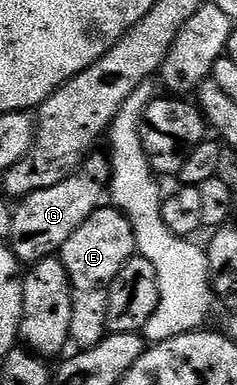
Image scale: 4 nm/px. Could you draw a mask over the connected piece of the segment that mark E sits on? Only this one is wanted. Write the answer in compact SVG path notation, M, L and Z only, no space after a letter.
M111 205L99 207L78 229L66 245L58 252L59 259L70 273L74 317L70 321L71 342L77 348L87 349L98 345L109 334L108 329L108 290L123 269L124 263L137 254L136 238L132 222L121 211Z

